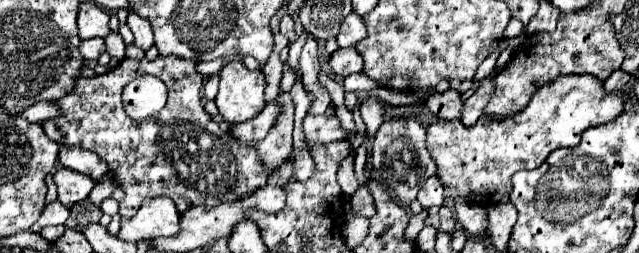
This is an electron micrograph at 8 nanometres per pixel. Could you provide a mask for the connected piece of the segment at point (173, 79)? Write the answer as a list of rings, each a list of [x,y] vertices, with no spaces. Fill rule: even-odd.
[[[158,56],[156,60],[132,60],[124,58],[114,70],[108,70],[102,76],[94,78],[78,78],[76,88],[60,98],[56,104],[64,110],[62,118],[46,120],[42,122],[42,128],[46,136],[50,136],[60,146],[80,146],[86,150],[96,152],[110,170],[116,172],[116,180],[122,182],[122,190],[126,192],[124,200],[120,202],[120,216],[132,218],[138,208],[142,206],[142,200],[154,198],[154,196],[168,196],[174,200],[178,212],[186,212],[192,206],[202,204],[224,204],[232,200],[240,200],[250,196],[250,192],[256,192],[266,184],[266,180],[278,170],[278,168],[266,168],[256,154],[256,148],[252,144],[238,144],[230,132],[222,132],[222,128],[204,112],[204,106],[200,102],[200,88],[202,88],[202,76],[196,72],[194,60],[180,60],[176,56]],[[140,74],[152,74],[158,76],[166,88],[168,88],[168,100],[166,108],[158,116],[150,116],[144,120],[132,120],[124,112],[122,104],[122,88],[134,80]]]

